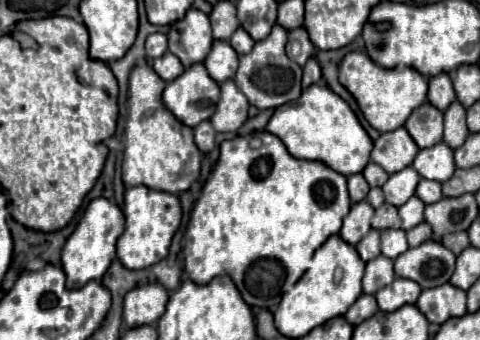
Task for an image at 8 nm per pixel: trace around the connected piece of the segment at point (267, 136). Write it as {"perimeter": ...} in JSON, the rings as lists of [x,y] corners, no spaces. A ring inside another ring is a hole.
{"perimeter":[[[268,131],[234,137],[220,145],[220,159],[192,209],[190,223],[182,239],[184,271],[198,285],[206,285],[206,281],[226,273],[232,277],[250,307],[276,311],[282,295],[308,269],[314,251],[330,235],[338,235],[342,217],[346,217],[348,211],[350,195],[346,193],[344,175],[332,171],[320,161],[302,161],[292,157],[284,143]]]}

